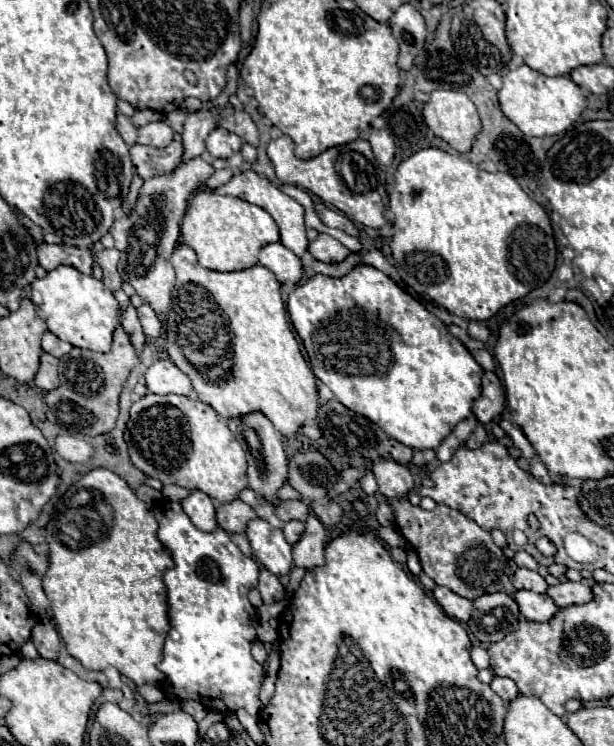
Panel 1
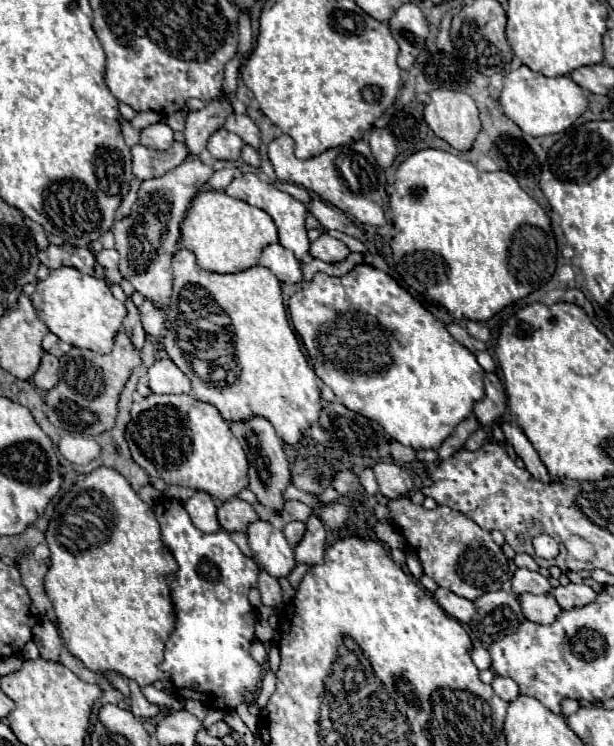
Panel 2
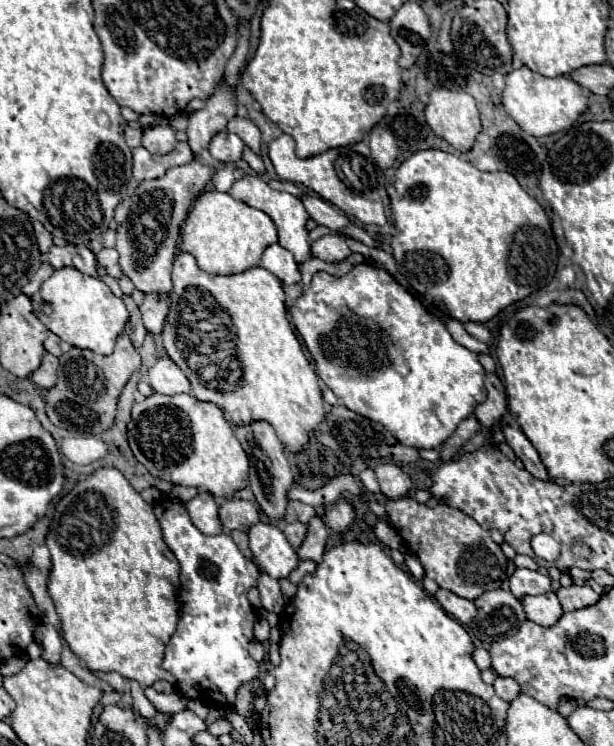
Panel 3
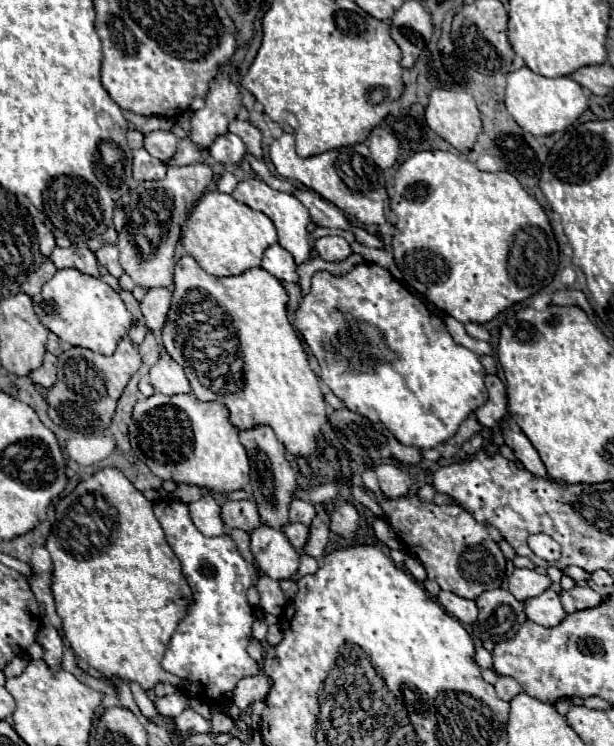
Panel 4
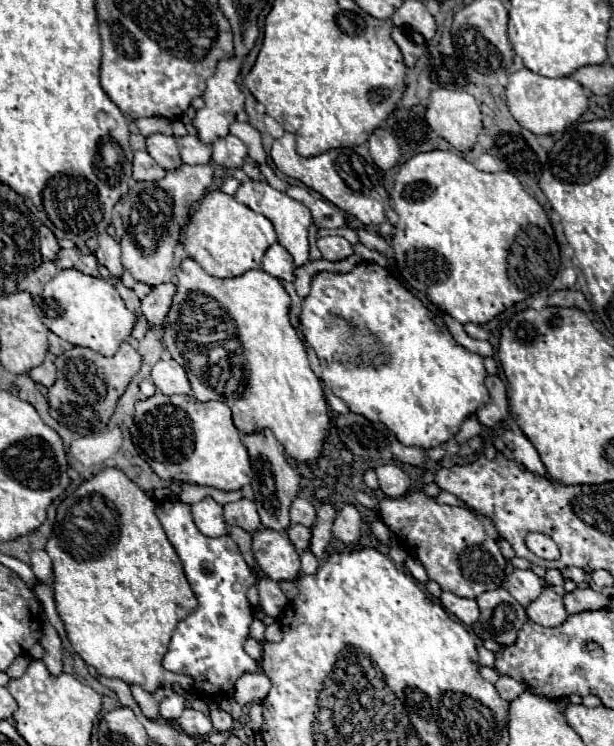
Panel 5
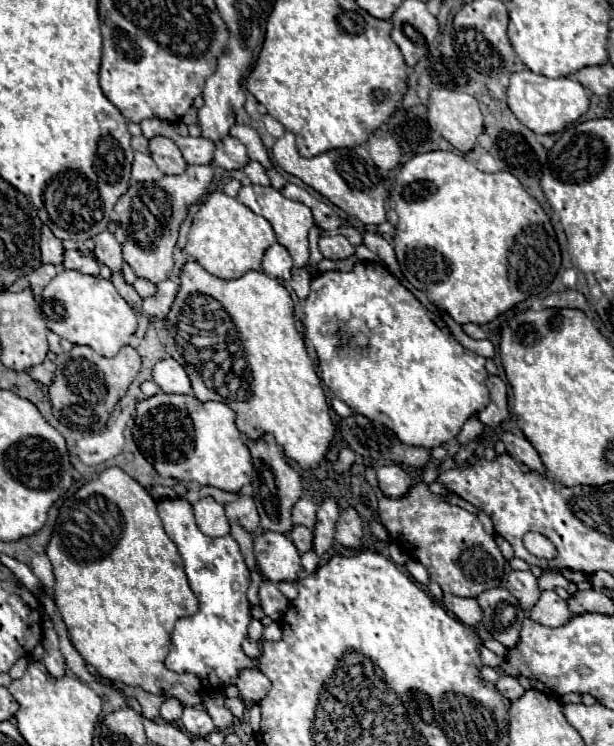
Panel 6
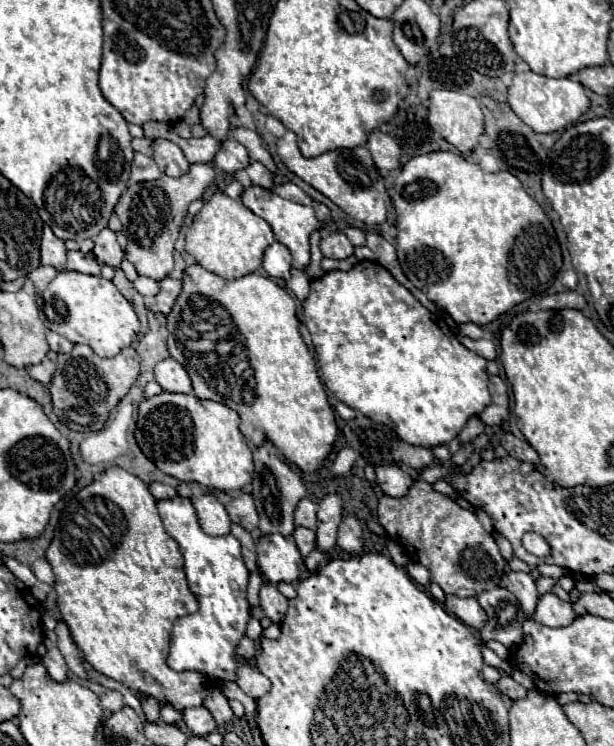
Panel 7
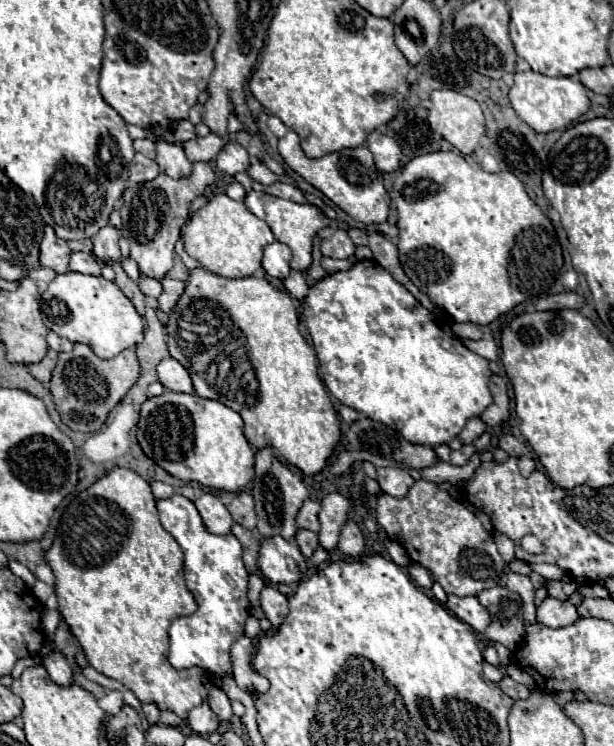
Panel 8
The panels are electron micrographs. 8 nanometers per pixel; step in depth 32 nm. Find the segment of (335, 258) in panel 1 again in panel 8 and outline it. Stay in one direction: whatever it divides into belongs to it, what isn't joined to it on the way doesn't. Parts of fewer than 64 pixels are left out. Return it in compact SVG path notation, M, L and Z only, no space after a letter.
M336 228L328 238L320 242L320 252L322 256L328 256L328 258L350 258L354 250L356 250L354 242L350 240L348 232L342 228Z

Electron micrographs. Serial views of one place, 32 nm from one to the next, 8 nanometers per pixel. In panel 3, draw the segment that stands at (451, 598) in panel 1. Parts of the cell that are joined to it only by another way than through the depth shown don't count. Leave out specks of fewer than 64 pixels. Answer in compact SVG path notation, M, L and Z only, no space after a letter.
M442 588L436 592L434 598L440 602L440 606L450 616L460 620L462 624L470 624L474 620L474 616L476 616L476 606L474 606L472 600L464 600L464 598L460 598L460 596L456 596L456 594L448 592L448 590L442 590Z

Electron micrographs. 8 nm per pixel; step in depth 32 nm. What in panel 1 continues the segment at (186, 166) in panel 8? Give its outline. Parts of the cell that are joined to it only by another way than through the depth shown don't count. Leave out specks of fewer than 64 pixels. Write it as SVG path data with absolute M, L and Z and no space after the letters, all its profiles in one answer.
M150 122L138 128L138 142L154 148L166 148L172 142L172 130L166 122Z

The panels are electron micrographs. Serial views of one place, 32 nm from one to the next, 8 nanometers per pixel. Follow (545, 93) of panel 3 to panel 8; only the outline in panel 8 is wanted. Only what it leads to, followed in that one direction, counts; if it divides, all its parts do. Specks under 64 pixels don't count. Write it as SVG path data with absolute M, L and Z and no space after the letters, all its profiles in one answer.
M516 72L514 74L514 86L510 88L510 102L516 114L530 124L536 132L552 132L552 130L564 130L572 122L576 122L582 114L588 112L590 100L586 96L586 88L572 78L566 76L544 76L538 72Z

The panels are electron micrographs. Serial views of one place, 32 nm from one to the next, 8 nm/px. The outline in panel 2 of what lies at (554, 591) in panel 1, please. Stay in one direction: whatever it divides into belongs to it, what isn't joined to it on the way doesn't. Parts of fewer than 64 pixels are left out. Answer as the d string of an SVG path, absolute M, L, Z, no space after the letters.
M570 582L568 586L554 588L552 594L556 596L556 600L562 606L562 610L580 608L580 606L592 604L596 600L596 592L588 584L572 584Z

